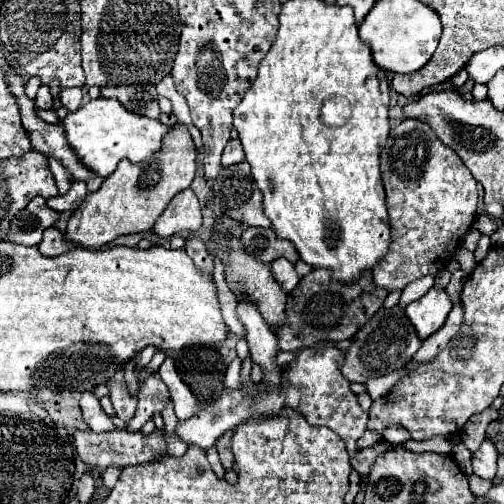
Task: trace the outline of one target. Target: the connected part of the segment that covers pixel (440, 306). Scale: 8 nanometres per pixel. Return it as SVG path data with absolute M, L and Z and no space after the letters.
M431 288L421 300L411 302L405 308L405 314L413 322L419 338L425 340L445 324L451 308L453 308L453 304L451 304L449 296L439 288Z

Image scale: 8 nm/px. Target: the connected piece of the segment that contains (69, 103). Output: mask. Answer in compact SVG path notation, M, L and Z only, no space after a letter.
M69 88L69 90L63 90L63 92L61 92L61 104L63 104L69 112L73 112L73 110L77 110L77 108L81 106L81 98L83 98L81 88Z

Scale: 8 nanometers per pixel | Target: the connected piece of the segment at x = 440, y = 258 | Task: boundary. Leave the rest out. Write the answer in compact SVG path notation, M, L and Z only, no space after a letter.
M403 120L397 128L391 130L387 146L381 152L381 172L387 192L387 208L391 218L391 248L381 258L381 262L373 268L373 284L385 288L387 292L403 290L409 282L435 276L445 264L451 260L453 252L461 246L463 234L475 222L475 208L477 208L477 180L471 176L467 166L461 158L447 146L443 146L429 126L419 120Z

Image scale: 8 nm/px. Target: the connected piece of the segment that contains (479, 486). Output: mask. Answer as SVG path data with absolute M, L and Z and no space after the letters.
M469 474L469 486L471 486L471 492L473 492L475 496L485 496L485 494L491 490L493 482L481 480L481 478L477 478L475 474Z

